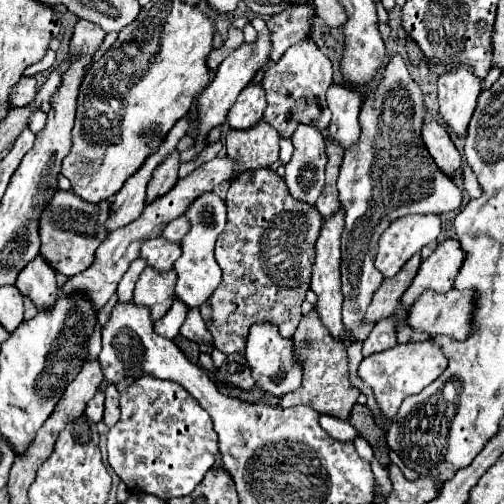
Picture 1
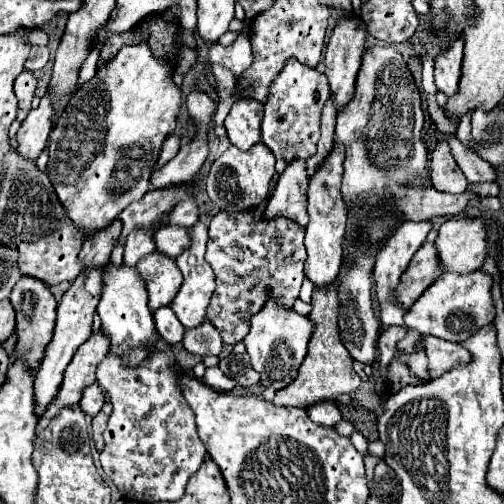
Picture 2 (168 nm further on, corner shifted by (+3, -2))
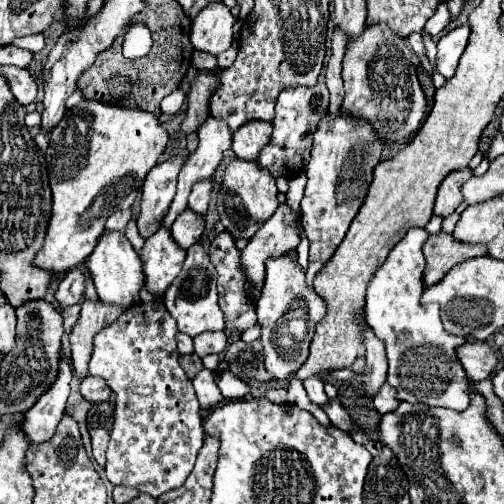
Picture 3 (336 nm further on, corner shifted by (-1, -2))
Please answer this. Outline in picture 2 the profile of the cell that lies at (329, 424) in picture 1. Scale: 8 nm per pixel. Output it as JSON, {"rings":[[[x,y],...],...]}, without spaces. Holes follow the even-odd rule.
{"rings":[[[319,401],[319,403],[313,403],[309,409],[307,409],[311,421],[323,425],[323,427],[333,427],[335,423],[341,421],[341,413],[337,409],[337,403],[335,401]]]}

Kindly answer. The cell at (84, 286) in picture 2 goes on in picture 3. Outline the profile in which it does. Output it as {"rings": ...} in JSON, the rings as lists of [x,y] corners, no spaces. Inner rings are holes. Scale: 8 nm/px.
{"rings":[[[61,351],[59,375],[57,375],[55,383],[51,383],[51,387],[37,399],[35,407],[31,407],[25,413],[23,429],[29,435],[31,443],[41,443],[41,441],[53,437],[53,433],[65,413],[71,377],[73,377],[73,369],[69,365],[69,357]]]}

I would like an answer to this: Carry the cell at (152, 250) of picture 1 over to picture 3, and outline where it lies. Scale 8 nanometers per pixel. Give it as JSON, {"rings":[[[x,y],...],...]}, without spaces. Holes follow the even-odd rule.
{"rings":[[[185,209],[183,215],[173,223],[171,237],[181,249],[189,249],[193,243],[201,239],[205,231],[205,219],[203,215],[195,215],[191,209]]]}

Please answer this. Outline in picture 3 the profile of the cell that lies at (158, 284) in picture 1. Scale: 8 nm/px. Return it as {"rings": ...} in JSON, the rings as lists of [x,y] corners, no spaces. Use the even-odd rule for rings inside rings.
{"rings":[[[159,229],[157,233],[153,233],[141,249],[143,271],[147,277],[145,289],[157,299],[161,299],[167,287],[179,275],[183,267],[183,259],[185,259],[185,251],[175,245],[167,229]]]}

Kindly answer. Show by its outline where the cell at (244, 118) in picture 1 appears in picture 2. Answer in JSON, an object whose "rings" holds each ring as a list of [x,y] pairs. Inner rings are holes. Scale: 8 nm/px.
{"rings":[[[241,99],[235,101],[227,119],[227,137],[231,145],[235,145],[241,151],[251,149],[261,141],[259,127],[263,121],[263,105],[255,103],[255,99]]]}

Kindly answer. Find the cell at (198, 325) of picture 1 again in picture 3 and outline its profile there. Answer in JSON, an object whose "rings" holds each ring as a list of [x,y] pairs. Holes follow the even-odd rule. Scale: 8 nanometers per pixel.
{"rings":[[[211,331],[211,333],[203,333],[203,335],[193,337],[193,343],[195,343],[195,353],[199,357],[205,357],[209,353],[221,355],[227,347],[227,337],[223,331]]]}

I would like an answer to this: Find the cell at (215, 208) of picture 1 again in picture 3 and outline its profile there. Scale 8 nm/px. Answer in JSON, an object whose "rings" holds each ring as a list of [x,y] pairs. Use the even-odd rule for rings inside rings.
{"rings":[[[195,243],[187,249],[185,265],[179,273],[179,277],[173,281],[173,285],[167,289],[163,305],[171,313],[171,317],[177,321],[177,329],[195,337],[203,331],[221,331],[225,329],[223,311],[217,305],[217,285],[215,285],[215,267],[209,261],[207,251],[201,243]]]}

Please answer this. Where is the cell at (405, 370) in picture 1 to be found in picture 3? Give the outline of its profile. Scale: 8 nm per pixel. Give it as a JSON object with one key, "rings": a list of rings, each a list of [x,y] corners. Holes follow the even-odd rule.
{"rings":[[[467,341],[457,347],[457,359],[461,361],[469,379],[487,379],[497,365],[497,355],[493,347],[485,341]]]}

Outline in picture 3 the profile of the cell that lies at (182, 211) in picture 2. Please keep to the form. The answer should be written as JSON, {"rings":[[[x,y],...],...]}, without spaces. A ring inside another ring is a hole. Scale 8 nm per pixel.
{"rings":[[[211,179],[197,183],[189,195],[189,209],[199,215],[205,215],[209,205],[209,195],[211,195]]]}

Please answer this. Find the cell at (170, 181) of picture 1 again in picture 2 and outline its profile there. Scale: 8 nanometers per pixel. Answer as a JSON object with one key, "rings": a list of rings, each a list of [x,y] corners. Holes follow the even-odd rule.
{"rings":[[[181,133],[177,135],[171,135],[163,147],[161,147],[161,155],[159,155],[159,161],[157,161],[157,167],[163,167],[163,163],[167,163],[169,159],[173,159],[179,151],[179,145],[181,145]]]}

